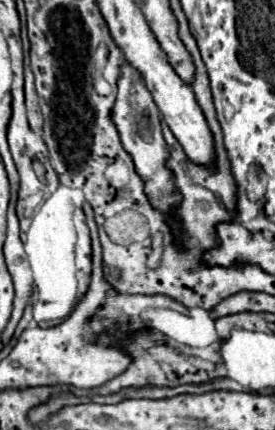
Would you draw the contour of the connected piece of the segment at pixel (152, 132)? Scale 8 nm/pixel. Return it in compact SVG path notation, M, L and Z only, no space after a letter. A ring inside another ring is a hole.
M127 64L121 66L119 94L113 108L113 120L123 140L123 148L133 156L135 170L139 172L139 176L143 176L147 184L147 196L151 204L155 208L163 208L165 212L171 212L171 204L175 204L175 196L171 196L171 170L165 166L167 144L163 144L161 116L151 96L147 96L147 88L143 88L143 80L139 80L139 72L135 72L135 68L127 68Z

